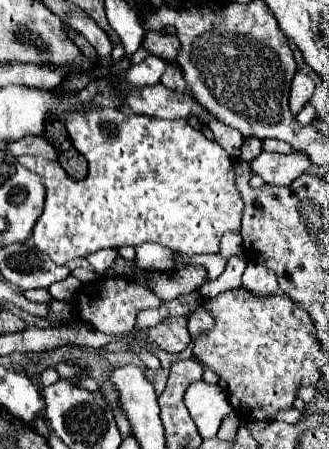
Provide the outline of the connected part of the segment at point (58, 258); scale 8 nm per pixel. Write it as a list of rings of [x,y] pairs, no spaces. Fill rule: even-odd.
[[[92,107],[86,113],[72,113],[66,119],[66,129],[74,147],[88,161],[90,179],[72,181],[54,161],[32,155],[18,157],[26,169],[44,179],[46,207],[34,227],[34,243],[56,265],[66,265],[72,259],[106,247],[138,247],[142,243],[160,243],[188,257],[218,253],[220,239],[226,231],[240,233],[244,201],[236,189],[234,161],[216,141],[210,141],[200,131],[192,129],[188,121],[160,121],[118,109]]]

